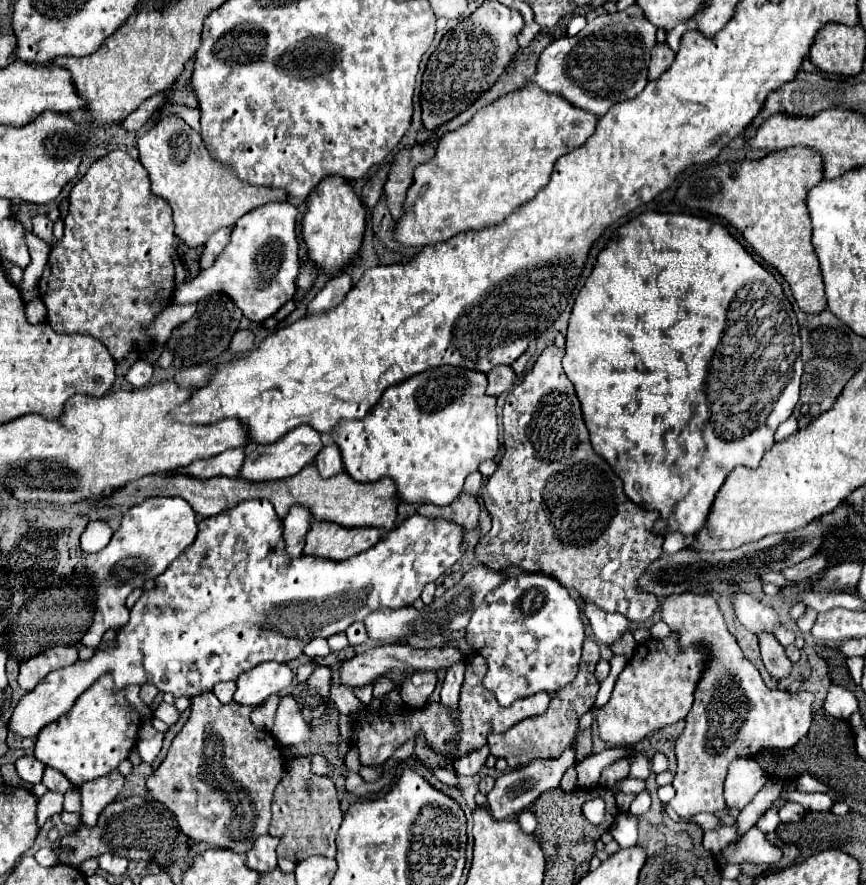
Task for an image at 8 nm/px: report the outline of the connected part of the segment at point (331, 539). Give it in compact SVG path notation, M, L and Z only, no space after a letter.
M316 521L306 537L306 555L322 559L344 561L350 559L380 541L380 529L376 527L340 527L330 521Z

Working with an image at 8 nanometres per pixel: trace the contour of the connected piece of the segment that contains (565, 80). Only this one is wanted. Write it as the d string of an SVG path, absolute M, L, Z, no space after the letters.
M636 3L624 11L598 15L588 21L578 37L562 35L552 41L542 51L536 75L530 83L540 85L548 93L564 95L572 105L602 117L614 103L634 99L646 87L656 31L658 29L644 17Z

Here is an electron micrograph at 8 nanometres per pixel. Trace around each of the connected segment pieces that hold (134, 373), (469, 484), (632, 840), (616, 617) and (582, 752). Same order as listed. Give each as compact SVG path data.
M132 365L130 371L128 371L128 375L126 375L126 379L128 379L128 383L132 387L142 389L142 387L148 385L148 381L152 377L152 369L154 369L152 365Z
M474 471L466 477L466 483L464 483L464 489L472 495L476 495L480 491L480 485L482 485L482 473L480 471Z
M620 813L616 817L616 823L612 825L610 833L612 833L612 837L618 841L618 845L622 849L628 849L628 847L636 845L636 839L638 839L638 819L630 817L626 813Z
M578 597L578 607L580 607L580 613L584 613L584 617L588 619L594 635L602 643L612 643L624 631L630 629L630 621L624 619L624 615L620 615L620 613L606 613L606 611L598 609L592 601L588 601L584 597Z
M591 728L584 729L577 739L575 766L592 755L592 745Z

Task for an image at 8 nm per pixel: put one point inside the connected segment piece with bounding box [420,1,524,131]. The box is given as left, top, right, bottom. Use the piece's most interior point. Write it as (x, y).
(472, 56)

